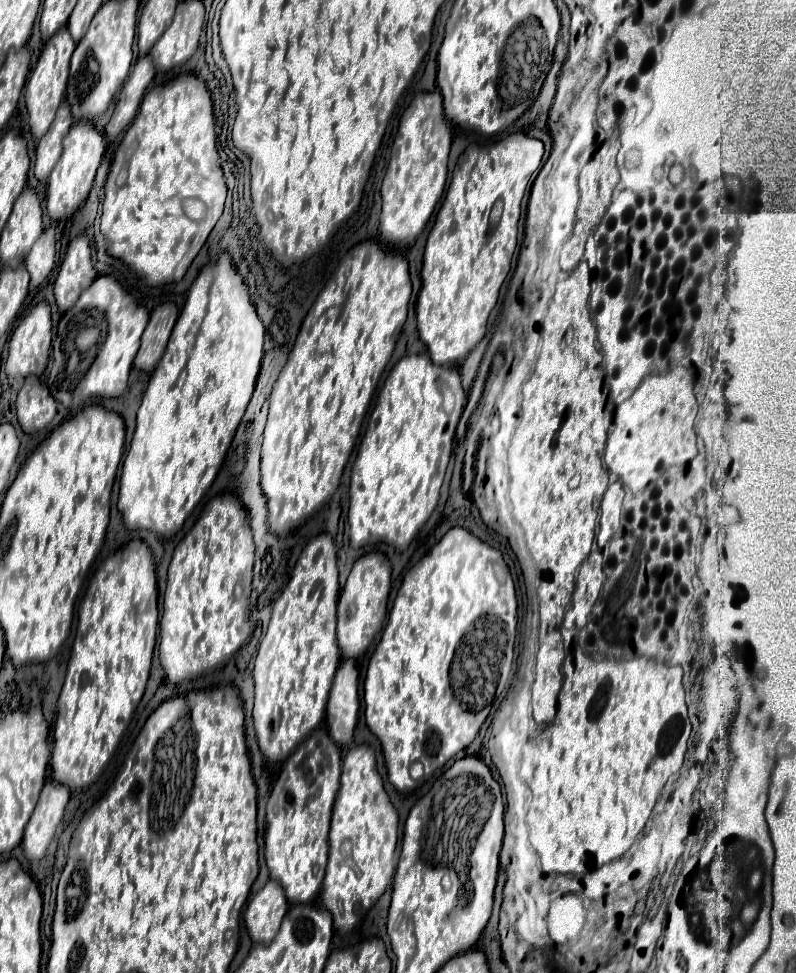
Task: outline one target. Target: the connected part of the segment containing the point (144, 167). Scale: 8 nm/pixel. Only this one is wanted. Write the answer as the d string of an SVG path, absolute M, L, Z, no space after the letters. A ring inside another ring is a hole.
M194 74L179 75L177 79L153 87L145 93L141 109L123 137L123 145L137 143L129 165L127 181L117 187L117 167L113 165L105 183L105 201L103 215L100 218L100 230L107 239L107 253L125 261L139 277L145 277L151 287L181 281L187 267L207 241L211 229L223 213L223 203L227 195L223 171L219 165L219 155L215 149L215 121L213 121L213 101L205 83ZM189 199L197 199L205 205L201 217L193 217L187 209Z

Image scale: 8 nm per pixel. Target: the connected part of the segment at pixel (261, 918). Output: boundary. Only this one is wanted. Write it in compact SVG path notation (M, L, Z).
M273 879L267 881L267 885L249 901L243 913L245 927L251 939L255 943L269 945L269 941L273 941L273 937L277 935L277 929L287 909L289 909L289 903L281 885L277 885L277 881Z

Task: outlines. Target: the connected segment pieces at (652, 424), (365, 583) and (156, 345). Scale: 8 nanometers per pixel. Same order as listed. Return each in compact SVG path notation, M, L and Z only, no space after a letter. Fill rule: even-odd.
M677 365L667 375L647 375L643 383L637 387L637 391L615 409L613 431L607 437L607 447L605 447L605 457L603 457L609 473L617 475L617 479L625 487L637 493L637 491L643 491L651 481L655 481L667 467L685 465L691 459L695 459L697 455L695 431L693 431L695 415L697 415L697 403L693 395L693 371L691 369Z
M367 553L359 557L347 577L337 605L337 643L345 659L359 657L373 643L387 617L387 599L391 591L391 563L383 553Z
M163 303L153 309L151 319L141 337L141 347L135 357L135 367L141 371L153 371L157 361L161 359L171 329L177 321L179 309L173 303Z

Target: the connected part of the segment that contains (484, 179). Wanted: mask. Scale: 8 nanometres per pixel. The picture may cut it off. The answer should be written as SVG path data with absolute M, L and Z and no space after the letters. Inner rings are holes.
M513 133L503 137L490 146L469 146L457 159L451 185L437 213L435 225L427 237L423 269L421 269L421 293L417 299L417 331L419 339L427 345L429 355L435 365L455 363L463 355L467 355L483 337L485 325L491 309L497 303L499 289L511 269L511 257L517 245L517 221L521 213L521 197L531 175L539 169L543 157L543 143L539 139L527 137L523 133ZM497 199L503 199L505 209L499 225L489 231L487 217Z

